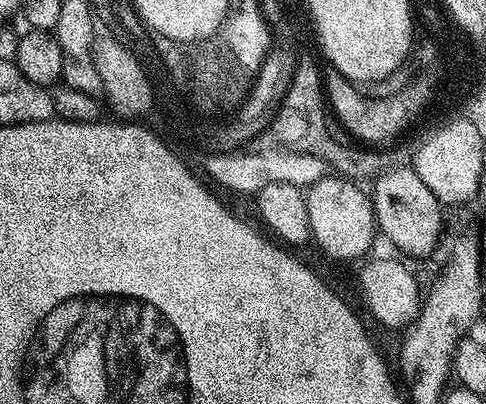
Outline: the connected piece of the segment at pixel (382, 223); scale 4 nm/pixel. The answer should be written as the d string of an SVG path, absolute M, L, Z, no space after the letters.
M395 166L393 170L385 170L371 183L370 197L372 200L372 213L376 215L376 225L381 235L385 234L398 249L412 258L424 258L440 242L440 229L444 226L442 203L422 184L411 166Z

